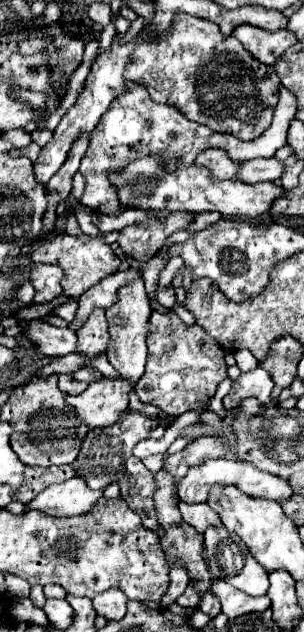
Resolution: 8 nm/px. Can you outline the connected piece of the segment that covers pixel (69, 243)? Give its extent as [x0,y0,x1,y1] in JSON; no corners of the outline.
[30,231,120,299]

